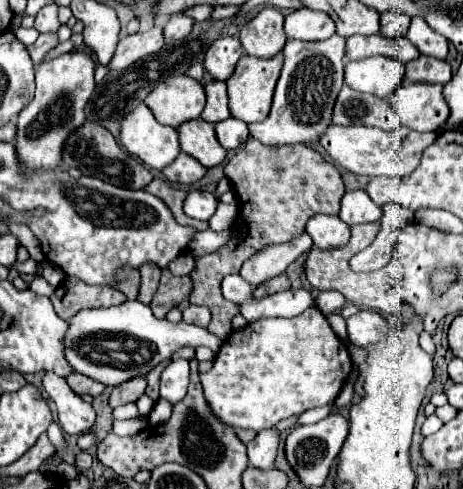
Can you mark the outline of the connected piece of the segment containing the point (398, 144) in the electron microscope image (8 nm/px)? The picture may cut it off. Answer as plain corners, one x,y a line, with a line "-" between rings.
331,125
323,139
319,143
325,147
325,151
331,155
331,159
341,165
343,169
355,173
355,175
367,175
367,177
403,177
411,175
415,167
421,163
423,151
437,139
437,133
415,133
403,125
399,125
395,131
383,131
377,127
367,125

